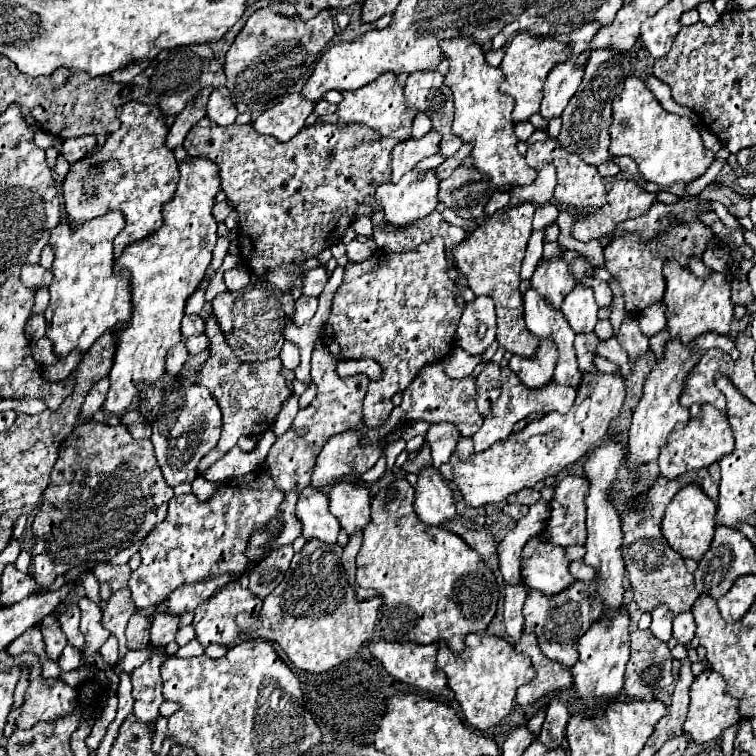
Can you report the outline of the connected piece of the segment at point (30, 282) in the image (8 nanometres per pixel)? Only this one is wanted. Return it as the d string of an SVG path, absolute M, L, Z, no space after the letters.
M24 265L22 273L20 273L20 279L26 287L38 289L38 287L50 285L52 273L50 273L50 269L44 269L42 265Z

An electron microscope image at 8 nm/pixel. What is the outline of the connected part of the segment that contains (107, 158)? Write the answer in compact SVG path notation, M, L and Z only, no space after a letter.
M130 101L130 103L117 108L117 118L122 121L122 127L106 139L106 145L96 147L86 159L82 159L70 167L70 173L64 181L64 201L66 201L68 221L74 227L86 219L100 217L106 211L120 209L126 217L126 227L124 227L126 235L120 235L120 239L124 237L124 241L128 245L128 243L140 241L140 239L148 237L150 233L154 233L156 229L160 229L162 205L168 203L176 191L178 163L176 163L174 153L164 145L168 127L166 127L166 117L162 115L158 105L144 105L138 101Z

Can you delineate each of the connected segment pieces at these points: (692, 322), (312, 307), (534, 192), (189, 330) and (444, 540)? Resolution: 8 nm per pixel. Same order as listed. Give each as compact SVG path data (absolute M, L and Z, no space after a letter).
M678 261L664 263L666 293L664 303L668 305L668 331L670 337L678 337L682 343L690 343L702 333L720 333L730 331L730 321L734 319L734 303L730 301L730 273L710 271L708 277L696 277L688 267L682 267Z
M302 295L298 301L296 301L296 315L294 315L294 323L300 327L304 325L308 319L314 317L316 313L316 307L318 307L318 299L316 297L306 297Z
M546 165L538 171L538 177L534 183L524 187L510 189L510 205L530 201L534 205L546 205L552 199L552 193L556 187L556 168L554 165Z
M184 315L182 319L182 335L190 337L190 335L200 335L204 333L204 321L198 315Z
M400 479L400 481L390 483L388 487L384 487L372 499L372 525L368 525L368 529L364 529L364 543L362 543L362 549L358 553L356 565L358 565L358 571L356 571L354 589L356 591L376 591L376 595L382 597L380 627L382 627L382 637L386 641L398 641L398 643L412 641L412 643L420 643L420 645L430 645L430 643L436 643L436 641L446 641L446 645L452 651L462 651L464 649L464 637L468 633L482 633L482 631L486 631L486 627L490 625L490 621L492 621L492 617L496 613L496 605L498 605L498 583L496 583L494 573L486 567L486 563L482 561L482 557L464 543L462 537L458 537L456 533L446 531L444 527L430 527L430 525L424 525L424 521L420 521L420 517L414 511L414 487L406 479Z

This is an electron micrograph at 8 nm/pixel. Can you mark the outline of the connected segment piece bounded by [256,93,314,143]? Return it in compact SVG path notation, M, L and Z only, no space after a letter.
M300 93L284 97L278 105L258 117L258 133L272 135L280 143L290 141L304 127L306 117L312 113L312 105L314 103L304 99Z

